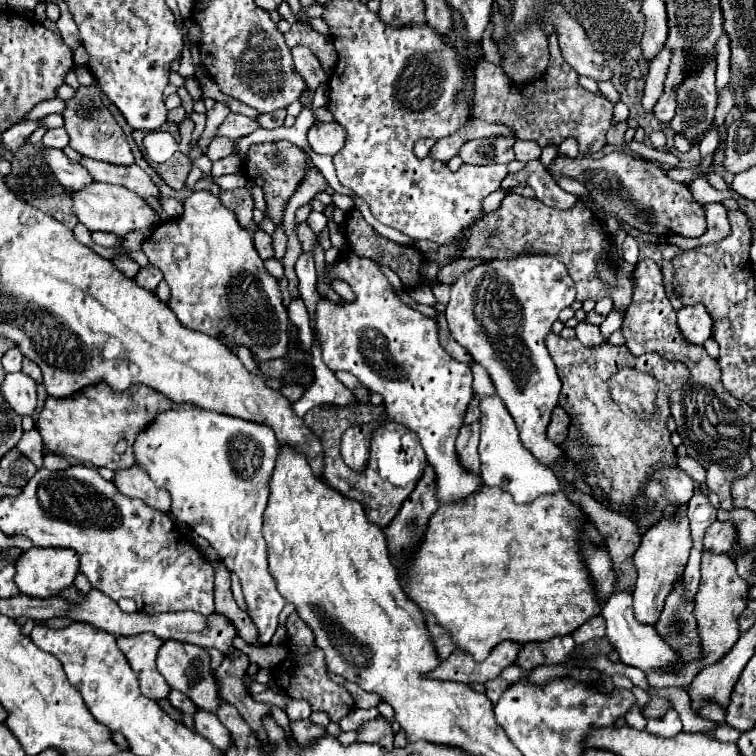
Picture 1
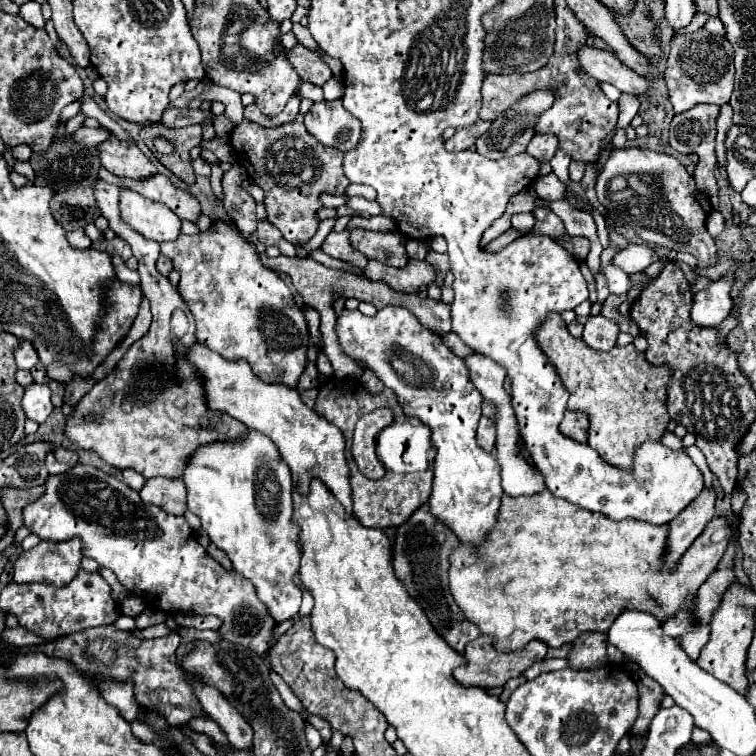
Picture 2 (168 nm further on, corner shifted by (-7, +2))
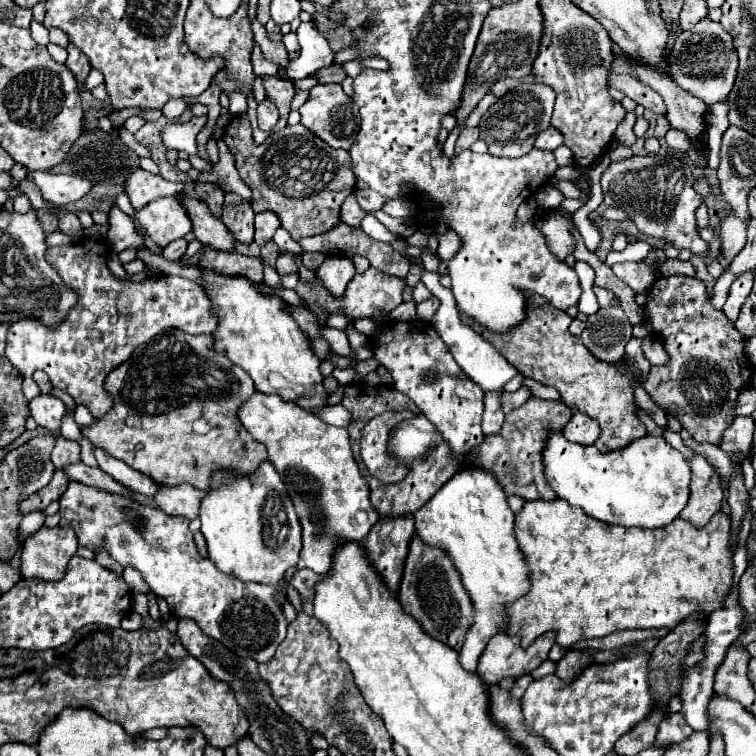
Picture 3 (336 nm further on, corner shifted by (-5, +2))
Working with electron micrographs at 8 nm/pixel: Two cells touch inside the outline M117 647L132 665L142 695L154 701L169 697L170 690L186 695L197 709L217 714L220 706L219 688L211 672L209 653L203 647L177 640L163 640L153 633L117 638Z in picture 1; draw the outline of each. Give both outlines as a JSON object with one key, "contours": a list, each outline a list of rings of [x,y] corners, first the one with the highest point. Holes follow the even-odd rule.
{"contours":[[[[153,633],[117,638],[117,647],[132,665],[142,695],[154,701],[167,699],[171,690],[157,669],[158,650],[163,644],[164,640]]],[[[164,640],[157,655],[157,669],[163,679],[169,683],[171,690],[180,691],[186,695],[197,709],[217,714],[220,706],[219,688],[217,688],[211,672],[210,657],[203,647],[191,643],[181,643],[177,640]]]]}

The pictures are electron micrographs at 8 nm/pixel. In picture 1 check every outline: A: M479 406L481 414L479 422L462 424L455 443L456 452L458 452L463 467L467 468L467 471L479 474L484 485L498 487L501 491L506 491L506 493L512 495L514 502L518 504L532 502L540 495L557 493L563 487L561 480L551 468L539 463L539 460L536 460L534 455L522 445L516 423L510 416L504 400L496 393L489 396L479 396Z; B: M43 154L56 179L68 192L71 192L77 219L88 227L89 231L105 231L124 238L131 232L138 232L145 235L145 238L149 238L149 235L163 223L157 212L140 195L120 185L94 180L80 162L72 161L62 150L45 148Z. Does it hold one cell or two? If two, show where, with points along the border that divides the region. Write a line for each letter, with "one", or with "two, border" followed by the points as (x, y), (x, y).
A: two, border (479, 422), (478, 448), (479, 473)
B: two, border (95, 180), (82, 189), (71, 192)

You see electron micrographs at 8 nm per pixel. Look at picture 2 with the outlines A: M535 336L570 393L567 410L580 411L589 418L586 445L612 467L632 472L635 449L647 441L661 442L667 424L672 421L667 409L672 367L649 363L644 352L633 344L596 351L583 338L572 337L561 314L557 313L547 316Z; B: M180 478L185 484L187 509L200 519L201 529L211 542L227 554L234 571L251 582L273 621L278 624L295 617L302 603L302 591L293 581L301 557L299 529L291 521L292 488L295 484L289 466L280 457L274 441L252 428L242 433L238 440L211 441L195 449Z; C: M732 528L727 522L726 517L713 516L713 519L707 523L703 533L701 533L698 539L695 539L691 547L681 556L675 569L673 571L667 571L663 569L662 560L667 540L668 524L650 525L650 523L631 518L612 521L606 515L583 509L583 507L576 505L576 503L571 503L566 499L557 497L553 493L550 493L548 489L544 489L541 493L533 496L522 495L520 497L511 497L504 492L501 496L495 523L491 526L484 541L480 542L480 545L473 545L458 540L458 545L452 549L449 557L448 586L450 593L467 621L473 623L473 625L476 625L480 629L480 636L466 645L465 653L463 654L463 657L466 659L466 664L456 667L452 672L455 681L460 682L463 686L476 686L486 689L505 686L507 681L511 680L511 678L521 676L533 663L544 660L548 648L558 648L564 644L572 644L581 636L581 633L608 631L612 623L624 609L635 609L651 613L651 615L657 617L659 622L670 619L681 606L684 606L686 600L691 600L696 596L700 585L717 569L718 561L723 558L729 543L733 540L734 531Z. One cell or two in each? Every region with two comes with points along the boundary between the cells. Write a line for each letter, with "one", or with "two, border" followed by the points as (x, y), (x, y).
A: one
B: one
C: two, border (480, 636), (489, 636), (498, 651), (514, 650), (534, 639), (541, 640), (548, 647)

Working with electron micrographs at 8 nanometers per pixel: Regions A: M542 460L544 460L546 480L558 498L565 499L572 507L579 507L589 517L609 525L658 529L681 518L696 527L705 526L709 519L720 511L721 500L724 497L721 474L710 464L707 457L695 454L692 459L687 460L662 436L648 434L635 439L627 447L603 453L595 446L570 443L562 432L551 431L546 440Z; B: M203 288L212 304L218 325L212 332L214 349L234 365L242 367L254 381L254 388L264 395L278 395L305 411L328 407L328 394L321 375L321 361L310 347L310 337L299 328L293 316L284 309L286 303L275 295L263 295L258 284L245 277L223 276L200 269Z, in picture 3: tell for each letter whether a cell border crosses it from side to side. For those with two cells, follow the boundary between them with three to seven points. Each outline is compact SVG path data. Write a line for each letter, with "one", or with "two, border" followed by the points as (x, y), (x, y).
A: two, border (688, 460), (688, 467), (690, 469), (689, 495), (686, 505), (680, 511), (680, 517)
B: one

